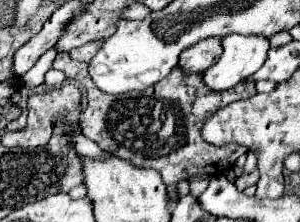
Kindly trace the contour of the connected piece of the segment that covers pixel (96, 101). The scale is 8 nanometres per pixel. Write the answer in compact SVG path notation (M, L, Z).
M57 53L53 61L53 69L63 71L69 79L79 79L87 89L87 109L81 113L81 133L95 141L103 151L117 155L121 159L131 161L135 167L151 167L163 175L167 197L171 201L177 201L177 183L183 179L193 179L195 175L221 175L233 169L235 161L245 155L247 147L213 147L203 141L201 127L203 117L201 113L195 113L195 103L203 97L211 101L209 113L225 107L231 101L247 99L255 95L255 81L245 81L243 85L237 85L231 91L215 93L203 85L203 77L199 73L185 75L179 67L175 67L163 81L159 81L155 87L145 91L131 91L123 93L121 97L111 97L109 93L103 93L95 87L87 73L87 63L75 61L69 57L69 53Z

